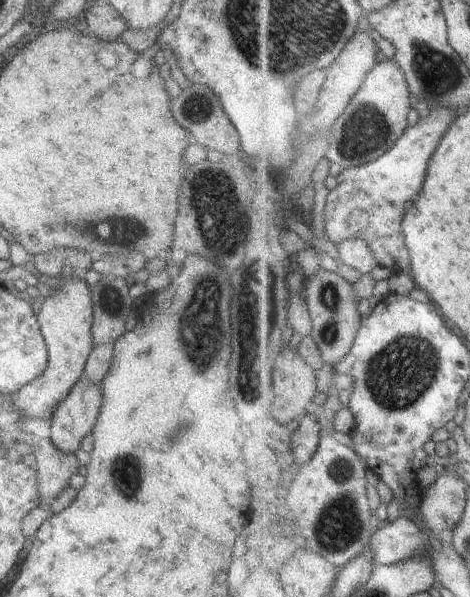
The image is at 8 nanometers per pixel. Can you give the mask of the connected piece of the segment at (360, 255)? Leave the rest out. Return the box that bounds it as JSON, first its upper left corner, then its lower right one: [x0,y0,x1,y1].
[337,239,380,274]

